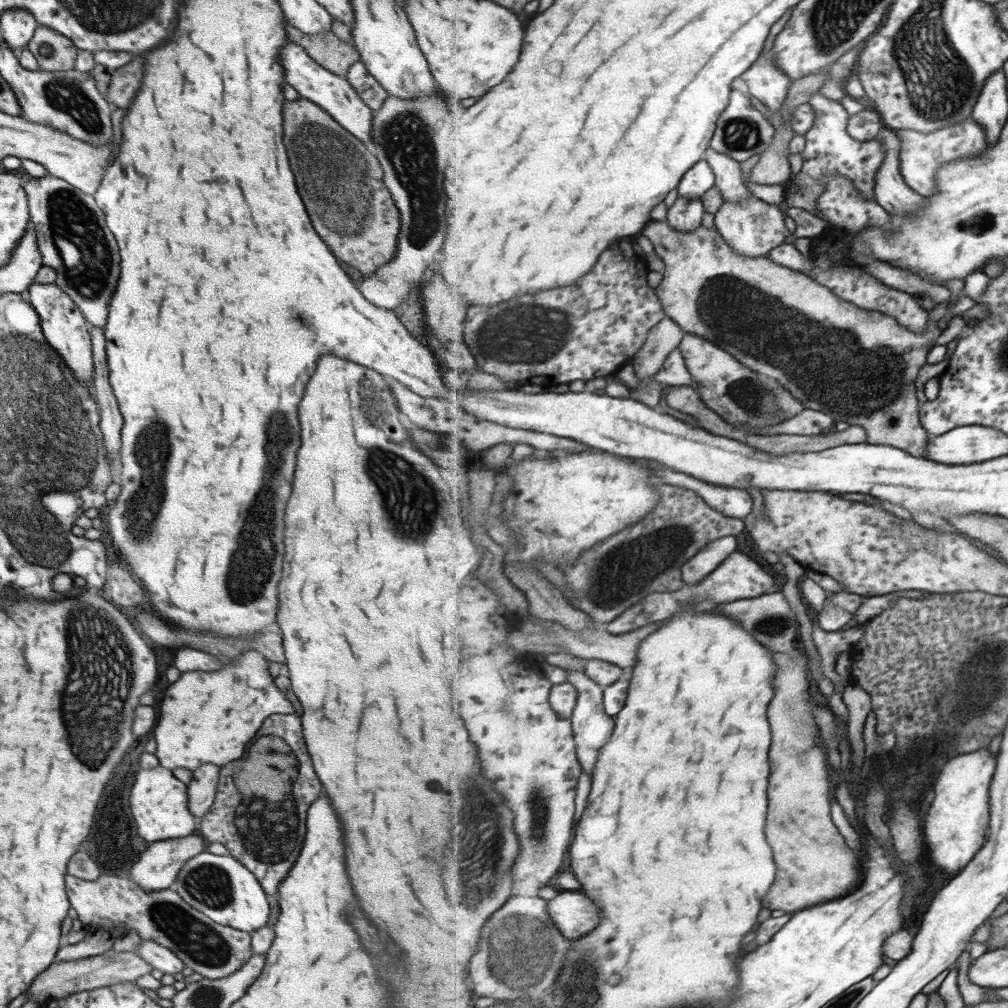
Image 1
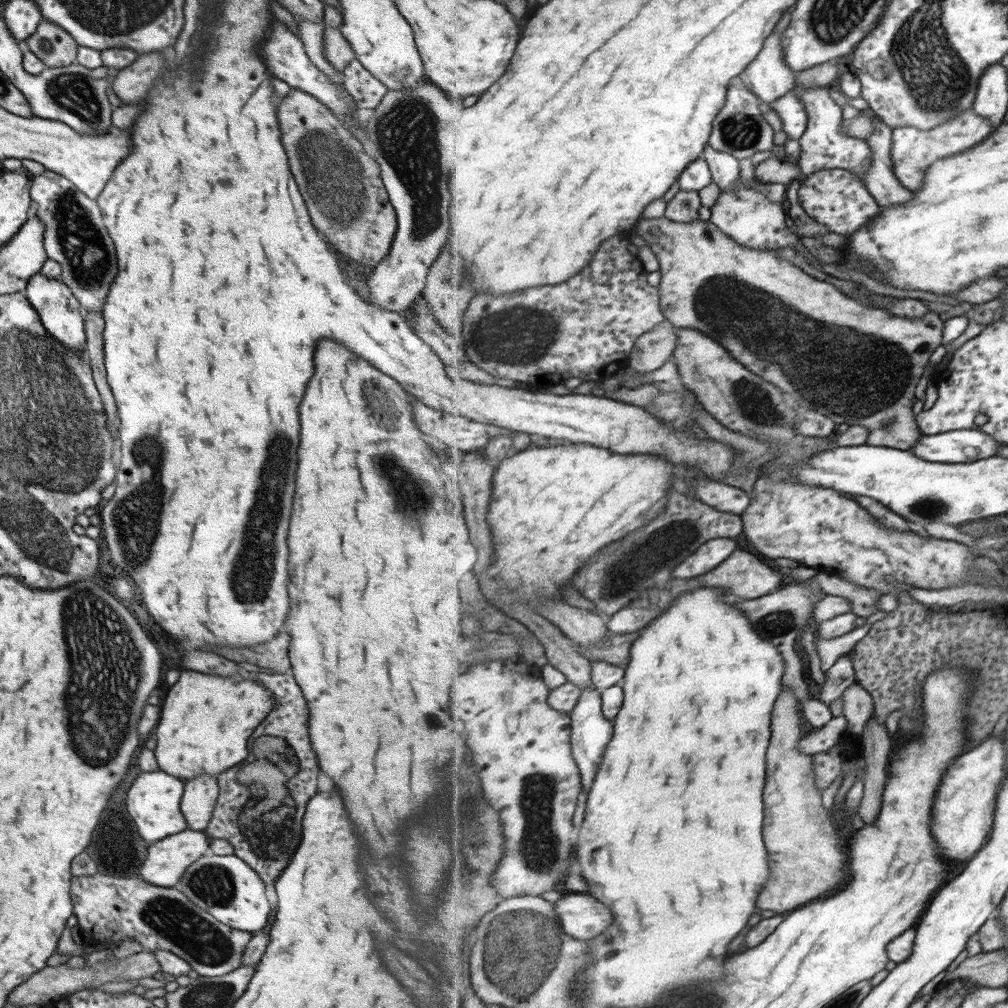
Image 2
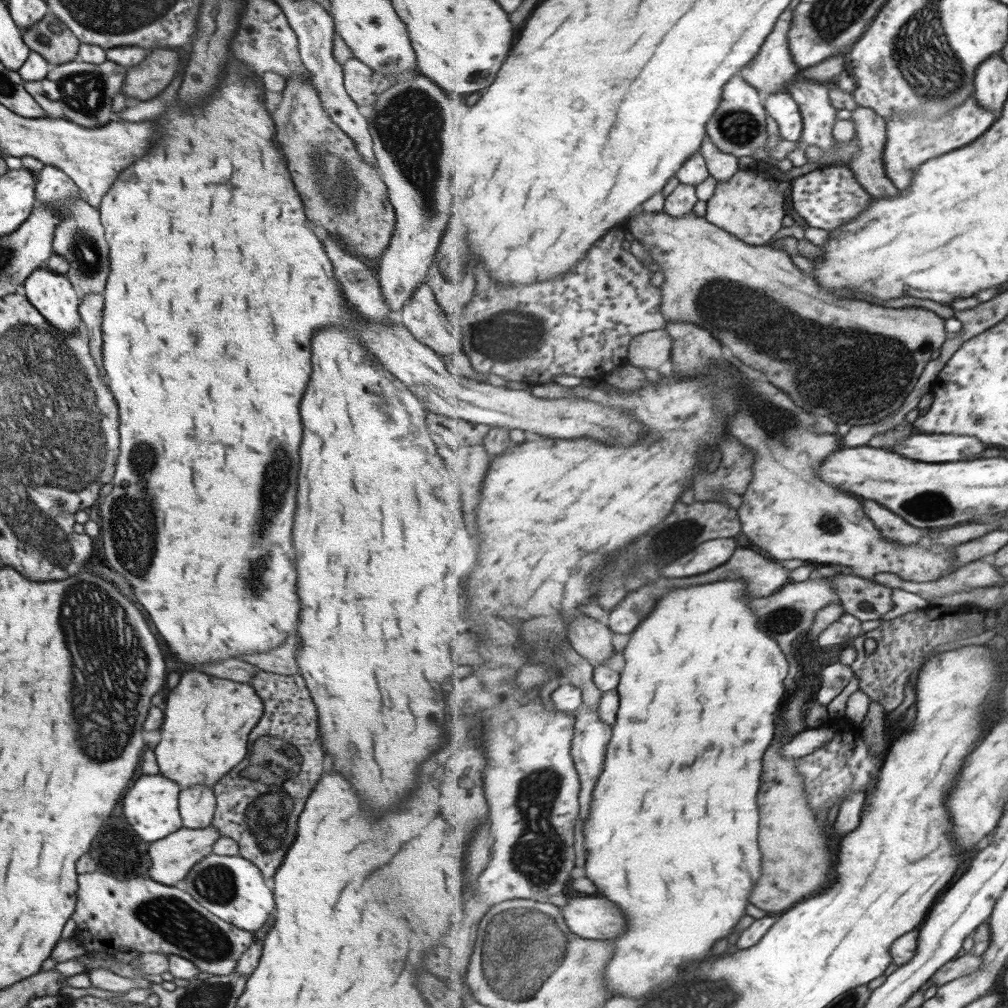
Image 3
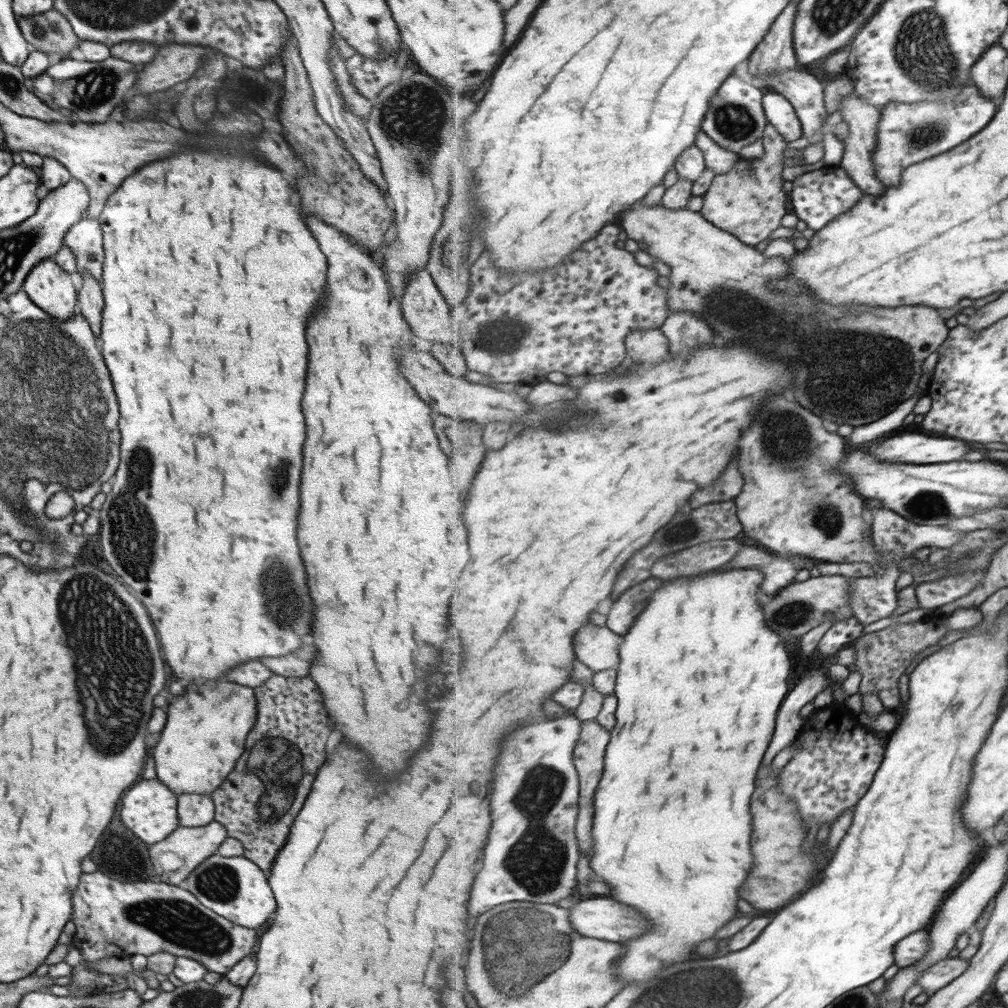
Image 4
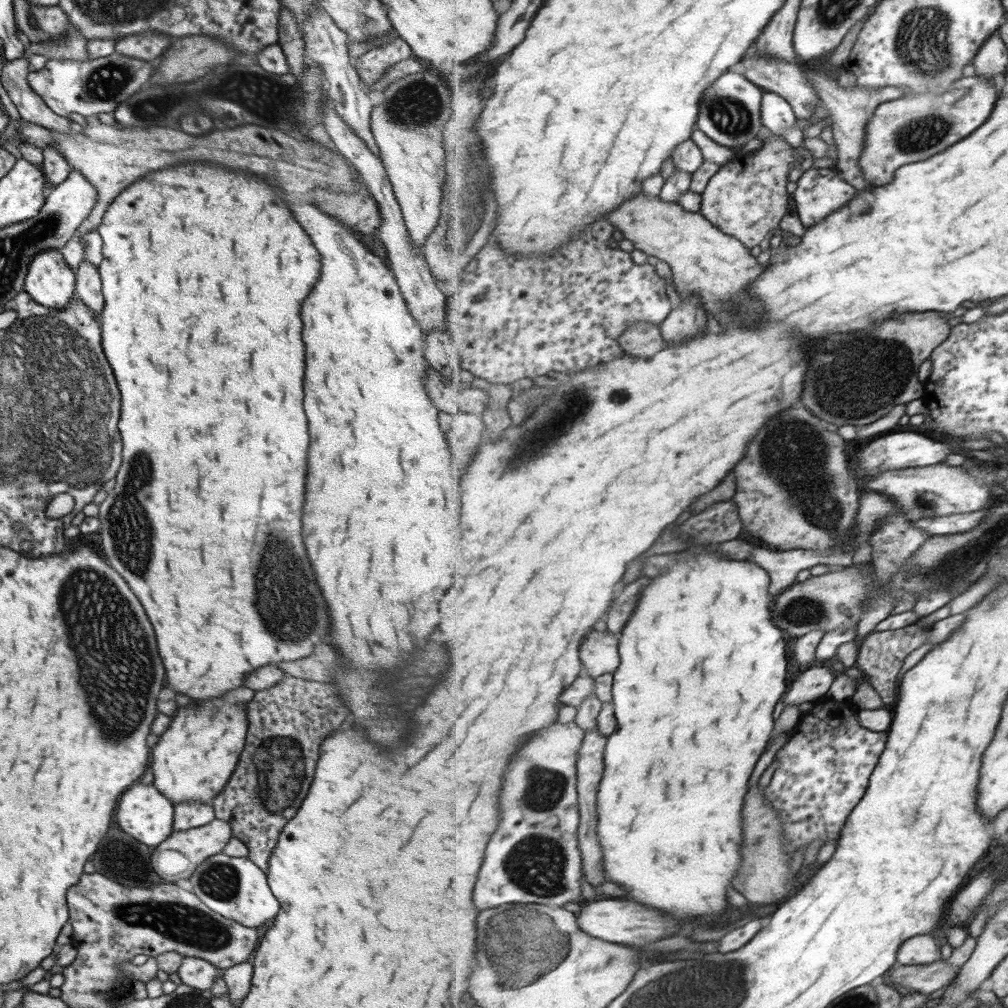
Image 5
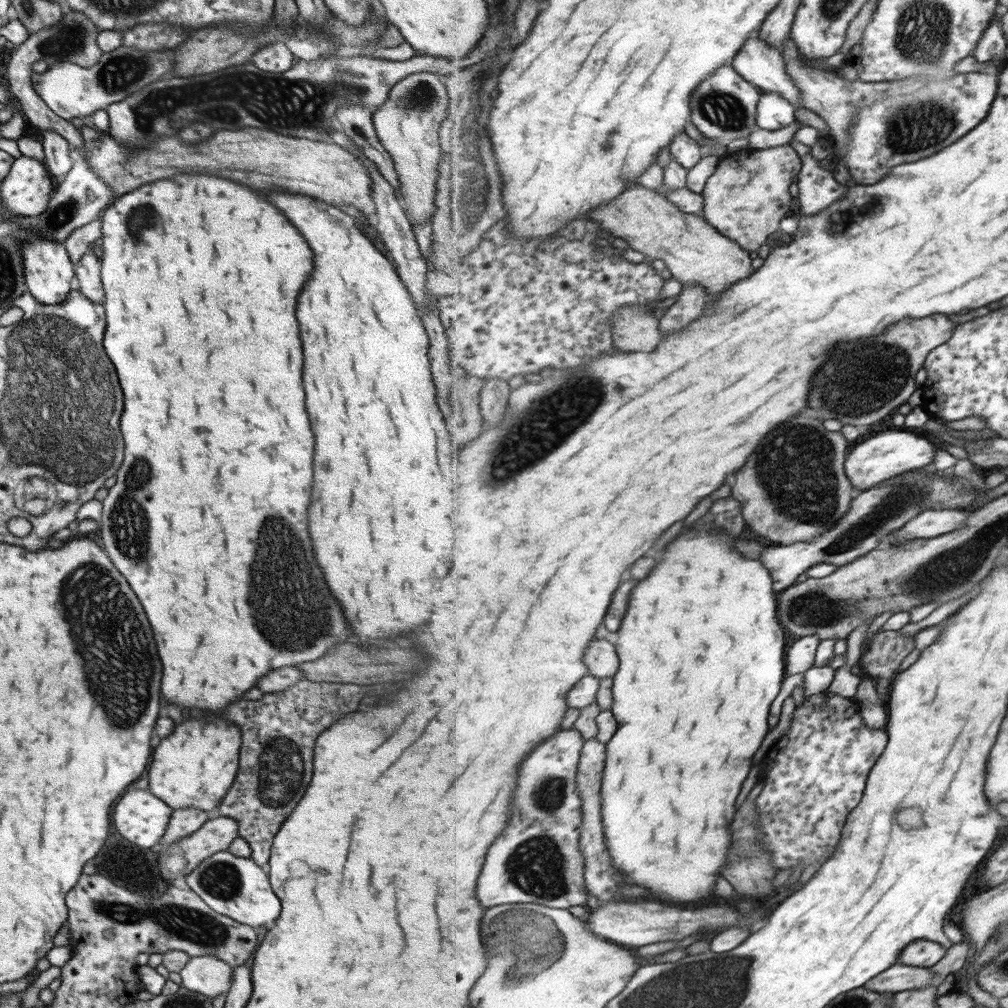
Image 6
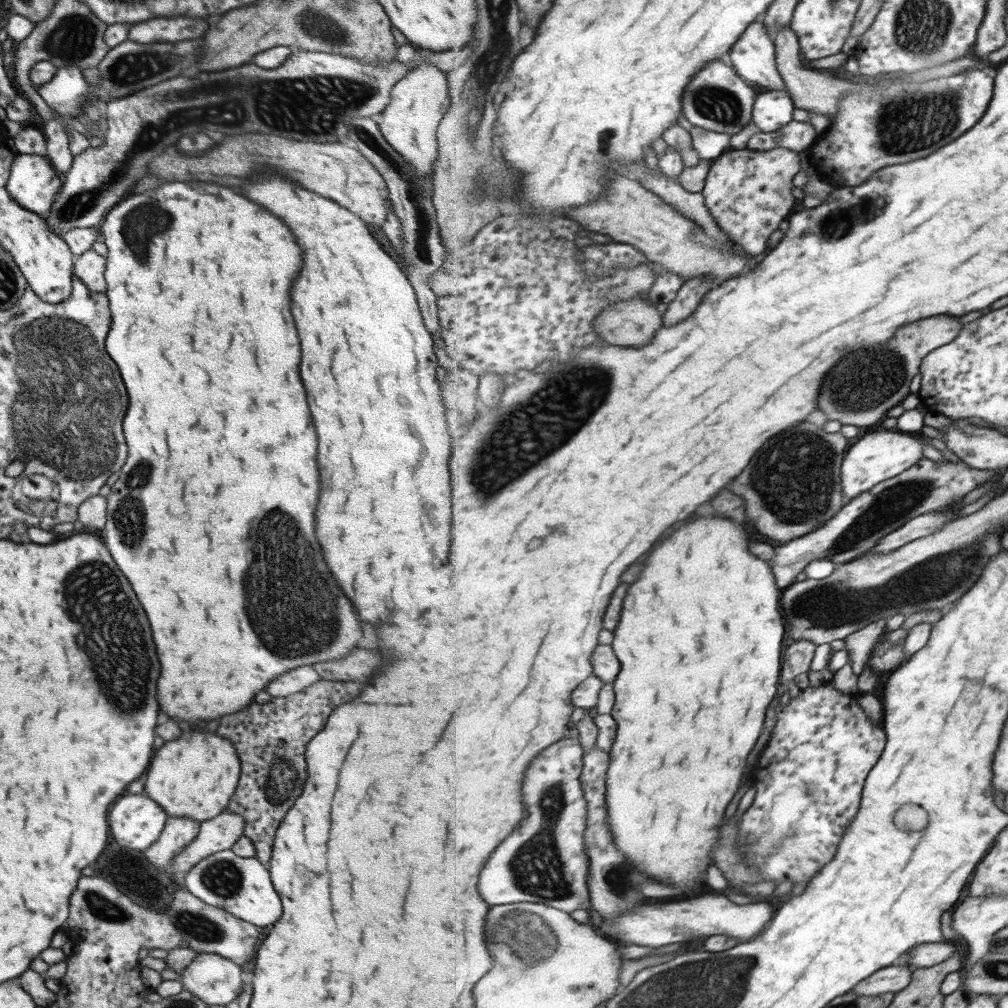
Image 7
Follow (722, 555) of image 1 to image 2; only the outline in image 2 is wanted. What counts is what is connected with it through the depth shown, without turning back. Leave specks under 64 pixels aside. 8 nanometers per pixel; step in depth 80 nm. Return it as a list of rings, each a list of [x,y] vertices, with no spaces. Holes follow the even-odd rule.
[[[716,538],[705,542],[695,554],[688,556],[677,568],[672,576],[680,579],[690,579],[708,573],[723,564],[737,548],[733,538]]]

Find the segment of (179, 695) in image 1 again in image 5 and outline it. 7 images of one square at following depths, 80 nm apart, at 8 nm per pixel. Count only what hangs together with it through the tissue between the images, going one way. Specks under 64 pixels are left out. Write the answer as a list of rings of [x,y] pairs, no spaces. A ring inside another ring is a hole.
[[[237,688],[223,694],[221,698],[213,698],[207,702],[191,704],[187,708],[177,710],[169,728],[159,736],[159,742],[151,748],[151,764],[149,764],[151,775],[153,775],[153,787],[173,805],[190,800],[195,803],[211,804],[212,799],[225,787],[239,761],[239,754],[245,746],[247,721],[244,706],[253,698],[253,695],[254,690],[250,688]]]

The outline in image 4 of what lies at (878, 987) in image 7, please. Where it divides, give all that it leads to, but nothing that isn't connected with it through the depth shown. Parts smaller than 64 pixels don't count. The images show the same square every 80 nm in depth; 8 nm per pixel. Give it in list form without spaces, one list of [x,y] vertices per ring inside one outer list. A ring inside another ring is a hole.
[[[949,957],[944,961],[936,962],[927,971],[920,974],[916,984],[922,986],[923,991],[932,996],[938,990],[959,978],[969,968],[969,965],[970,960],[960,957]]]

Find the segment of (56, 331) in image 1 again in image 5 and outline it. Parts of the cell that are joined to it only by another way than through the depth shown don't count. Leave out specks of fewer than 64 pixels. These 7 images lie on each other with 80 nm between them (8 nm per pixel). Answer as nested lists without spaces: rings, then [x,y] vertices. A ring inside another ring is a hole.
[[[40,250],[31,257],[23,282],[23,292],[48,309],[62,309],[74,297],[74,272],[67,268],[59,250]]]

